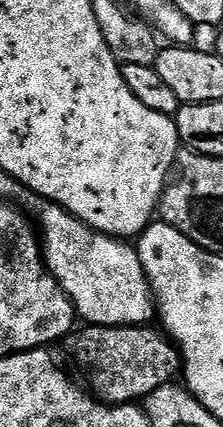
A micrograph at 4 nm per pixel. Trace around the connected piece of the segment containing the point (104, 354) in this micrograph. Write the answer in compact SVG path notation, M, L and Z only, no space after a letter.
M87 325L82 328L84 331L76 330L74 332L70 343L72 342L71 347L75 350L75 363L83 370L83 375L87 378L86 386L89 388L90 394L100 403L108 405L138 404L140 401L146 401L157 389L172 382L180 374L181 360L178 347L167 338L162 330L154 331L153 328L154 326L151 325L137 327L92 327Z

